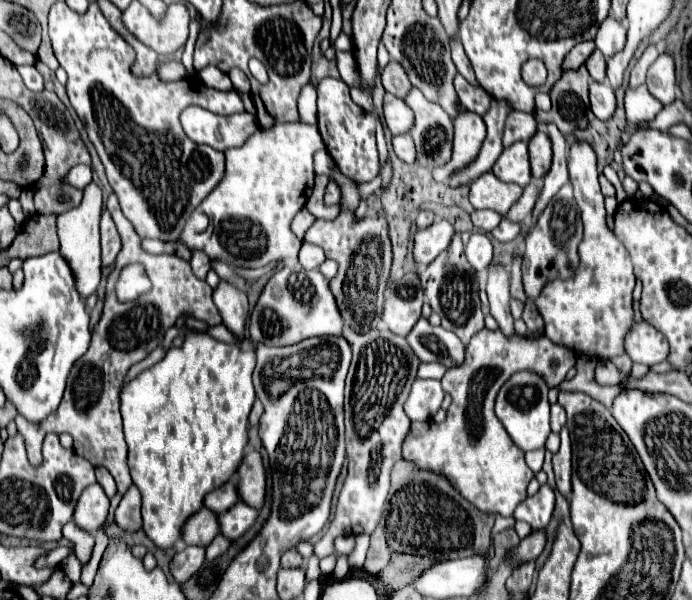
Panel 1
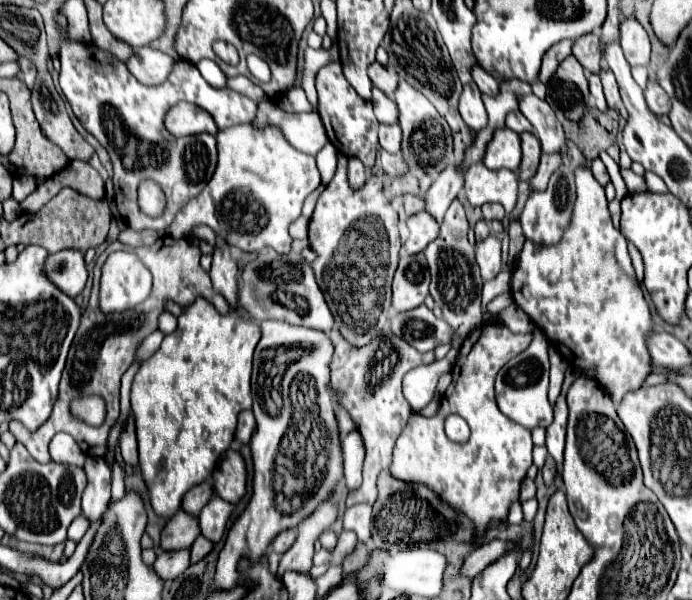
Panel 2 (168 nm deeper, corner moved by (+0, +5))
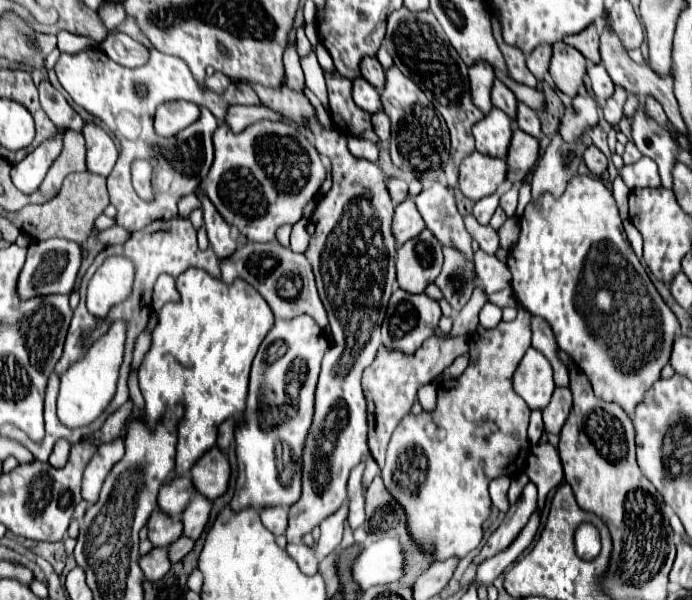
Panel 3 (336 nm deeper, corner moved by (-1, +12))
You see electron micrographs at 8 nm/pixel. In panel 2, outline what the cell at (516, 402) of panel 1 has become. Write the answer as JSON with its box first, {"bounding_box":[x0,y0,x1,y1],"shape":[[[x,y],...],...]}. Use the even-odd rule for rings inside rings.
{"bounding_box":[496,327,552,429],"shape":[[[534,327],[532,343],[526,351],[510,359],[496,377],[496,401],[500,411],[526,429],[548,427],[552,423],[552,405],[548,401],[548,339],[542,329]]]}

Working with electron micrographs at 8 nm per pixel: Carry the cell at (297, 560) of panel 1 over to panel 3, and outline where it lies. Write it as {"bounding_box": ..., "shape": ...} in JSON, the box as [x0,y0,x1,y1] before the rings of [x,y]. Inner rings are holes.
{"bounding_box":[259,508,289,536],"shape":[[[265,508],[259,512],[263,526],[275,536],[285,534],[289,522],[289,508]]]}

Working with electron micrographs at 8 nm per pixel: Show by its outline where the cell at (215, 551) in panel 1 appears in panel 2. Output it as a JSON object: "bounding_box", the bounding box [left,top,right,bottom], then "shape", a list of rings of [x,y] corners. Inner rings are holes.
{"bounding_box":[190,535,212,563],"shape":[[[198,535],[196,541],[194,541],[194,545],[192,545],[192,549],[190,549],[190,563],[200,561],[210,549],[212,549],[212,543],[208,543],[202,535]]]}

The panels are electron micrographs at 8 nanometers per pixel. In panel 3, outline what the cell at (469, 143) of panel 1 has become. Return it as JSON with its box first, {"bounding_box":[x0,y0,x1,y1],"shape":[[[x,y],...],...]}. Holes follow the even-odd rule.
{"bounding_box":[469,64,493,114],"shape":[[[473,64],[469,68],[469,84],[471,84],[471,100],[477,108],[481,108],[483,114],[489,114],[491,104],[491,84],[493,84],[493,68],[489,64]]]}

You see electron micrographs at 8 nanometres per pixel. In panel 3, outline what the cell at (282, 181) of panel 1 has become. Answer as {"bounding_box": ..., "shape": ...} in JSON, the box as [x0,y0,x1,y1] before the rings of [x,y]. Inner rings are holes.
{"bounding_box":[199,122,325,242],"shape":[[[263,122],[253,124],[243,132],[233,132],[227,124],[219,124],[213,134],[213,144],[215,144],[215,162],[207,178],[201,182],[199,194],[201,192],[207,194],[217,212],[225,218],[225,222],[237,226],[239,232],[253,242],[273,242],[279,226],[299,222],[303,206],[317,194],[321,182],[325,180],[325,166],[319,158],[319,152],[299,130],[287,124]]]}

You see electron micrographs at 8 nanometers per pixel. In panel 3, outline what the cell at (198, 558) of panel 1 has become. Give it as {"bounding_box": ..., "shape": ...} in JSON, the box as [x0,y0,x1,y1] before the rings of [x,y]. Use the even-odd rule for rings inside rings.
{"bounding_box":[139,548,171,580],"shape":[[[153,548],[147,556],[141,556],[139,564],[141,564],[147,580],[161,580],[171,568],[169,548]]]}

